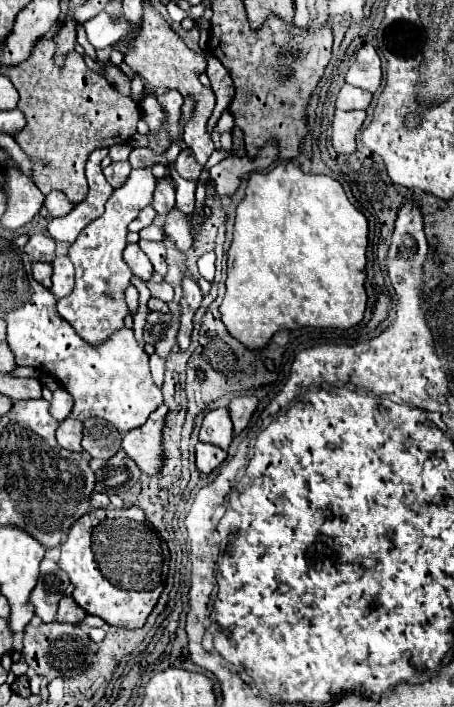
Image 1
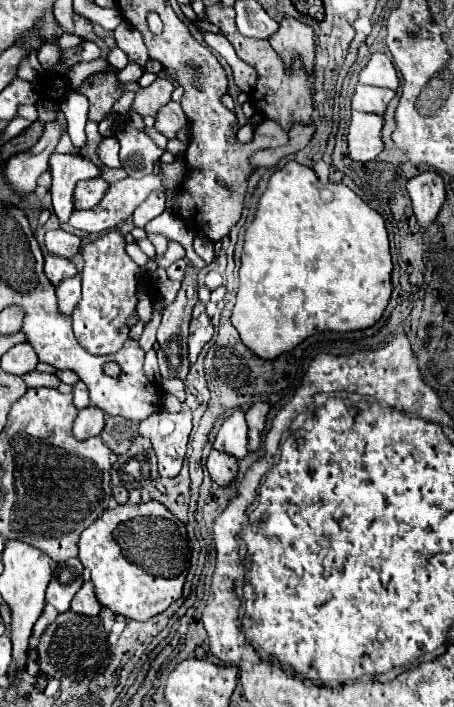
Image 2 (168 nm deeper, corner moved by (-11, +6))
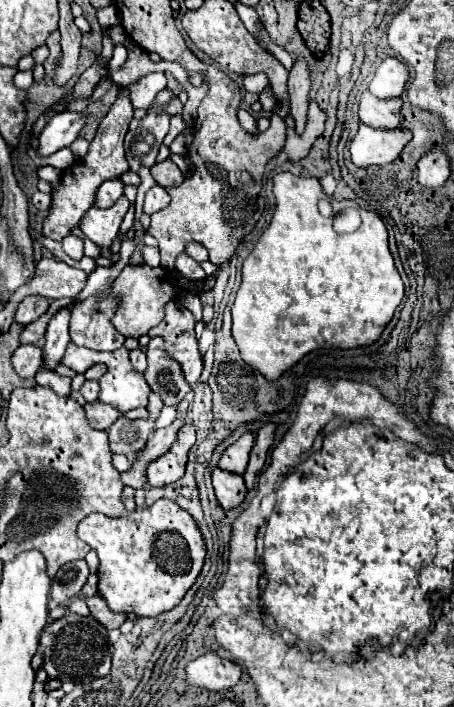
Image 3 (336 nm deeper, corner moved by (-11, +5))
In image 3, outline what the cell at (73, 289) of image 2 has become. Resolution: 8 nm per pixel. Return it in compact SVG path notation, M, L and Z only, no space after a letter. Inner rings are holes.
M62 306L48 322L46 336L44 336L44 368L48 368L48 370L54 370L54 366L58 366L60 358L64 356L64 350L70 342L68 324L70 324L68 306Z

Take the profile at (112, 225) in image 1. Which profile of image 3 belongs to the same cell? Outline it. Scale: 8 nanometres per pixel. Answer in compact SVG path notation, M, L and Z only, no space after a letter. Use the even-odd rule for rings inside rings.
M112 288L106 296L90 296L82 302L76 302L72 306L70 320L72 342L98 352L118 350L124 344L124 336L112 324L118 304L120 300L112 294Z

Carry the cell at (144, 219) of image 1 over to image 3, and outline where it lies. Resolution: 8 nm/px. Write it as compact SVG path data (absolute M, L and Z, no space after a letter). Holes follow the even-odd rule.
M154 184L148 192L146 192L146 198L144 198L144 214L154 214L158 210L164 210L170 202L170 196L166 192L166 188Z

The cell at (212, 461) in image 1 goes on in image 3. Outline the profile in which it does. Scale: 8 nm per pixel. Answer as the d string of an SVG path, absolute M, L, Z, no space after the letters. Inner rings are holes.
M220 466L212 468L212 486L216 490L218 502L224 508L238 506L248 492L242 476L236 476L236 472L222 472Z

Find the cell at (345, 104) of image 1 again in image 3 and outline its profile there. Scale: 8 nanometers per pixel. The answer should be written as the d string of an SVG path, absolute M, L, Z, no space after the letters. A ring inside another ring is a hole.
M366 90L358 104L358 116L364 124L374 128L400 128L400 106L400 98L380 100Z

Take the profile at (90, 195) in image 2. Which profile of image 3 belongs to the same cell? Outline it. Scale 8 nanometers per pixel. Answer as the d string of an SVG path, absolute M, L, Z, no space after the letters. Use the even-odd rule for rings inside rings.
M116 178L116 180L106 180L104 184L100 184L100 188L96 190L96 200L94 204L98 208L108 208L112 206L120 196L124 194L124 184Z

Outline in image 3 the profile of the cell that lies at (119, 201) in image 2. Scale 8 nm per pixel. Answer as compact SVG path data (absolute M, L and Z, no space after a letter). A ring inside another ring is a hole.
M126 196L118 198L116 204L106 210L92 206L84 214L84 220L80 220L80 230L98 246L110 246L120 230L120 224L128 208L130 208L130 200Z

